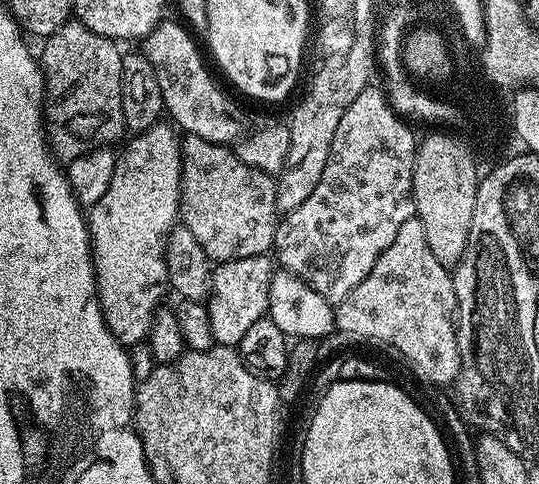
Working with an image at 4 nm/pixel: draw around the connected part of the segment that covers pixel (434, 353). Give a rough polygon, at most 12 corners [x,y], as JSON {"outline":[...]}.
{"outline":[[409,217],[334,311],[422,381],[460,372],[451,270]]}

